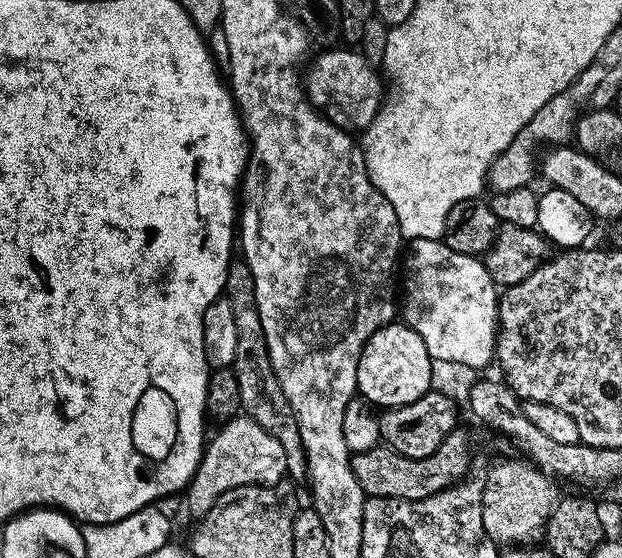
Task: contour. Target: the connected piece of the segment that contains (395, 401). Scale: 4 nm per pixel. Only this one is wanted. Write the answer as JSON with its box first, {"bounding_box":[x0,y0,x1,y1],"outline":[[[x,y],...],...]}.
{"bounding_box":[357,322,432,409],"outline":[[[392,322],[372,333],[360,353],[357,394],[378,409],[403,407],[431,390],[430,366],[432,360],[424,341],[420,341],[420,333],[407,327],[405,322]]]}

